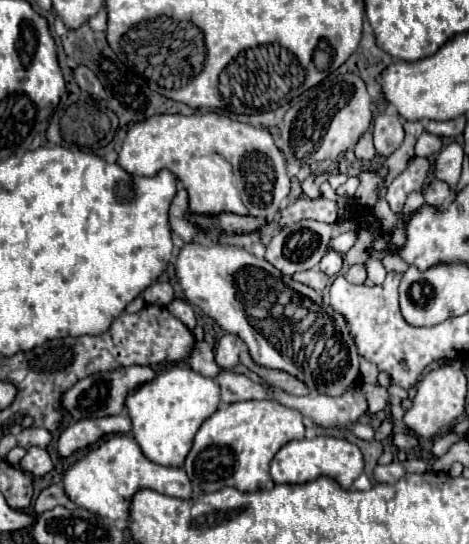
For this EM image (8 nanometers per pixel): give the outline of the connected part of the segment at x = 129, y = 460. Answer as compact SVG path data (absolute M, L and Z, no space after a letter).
M116 434L98 448L90 450L64 472L62 482L66 496L74 504L94 512L96 516L106 516L112 520L128 520L130 500L140 488L150 488L174 498L190 498L192 494L190 480L182 468L168 468L148 460L130 434Z

